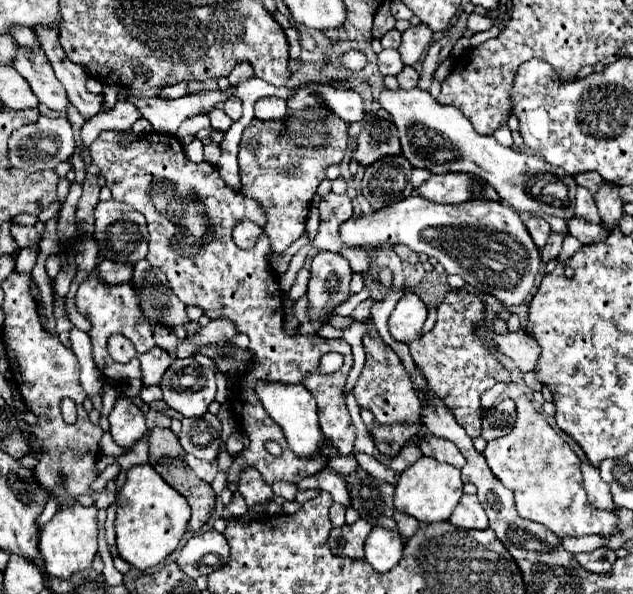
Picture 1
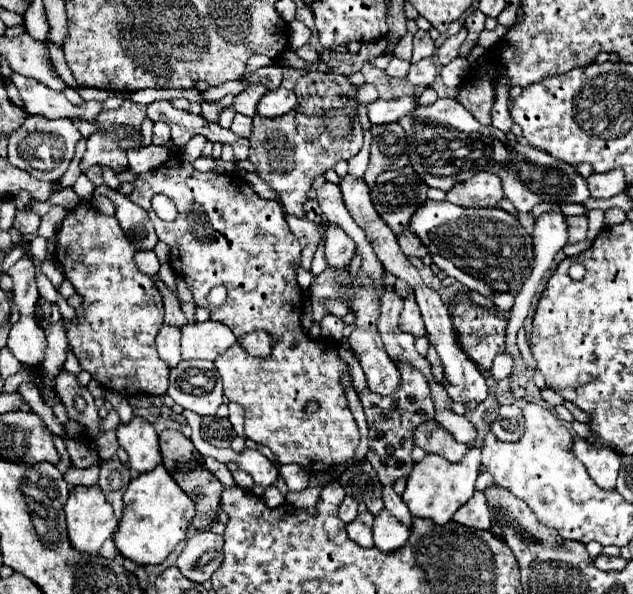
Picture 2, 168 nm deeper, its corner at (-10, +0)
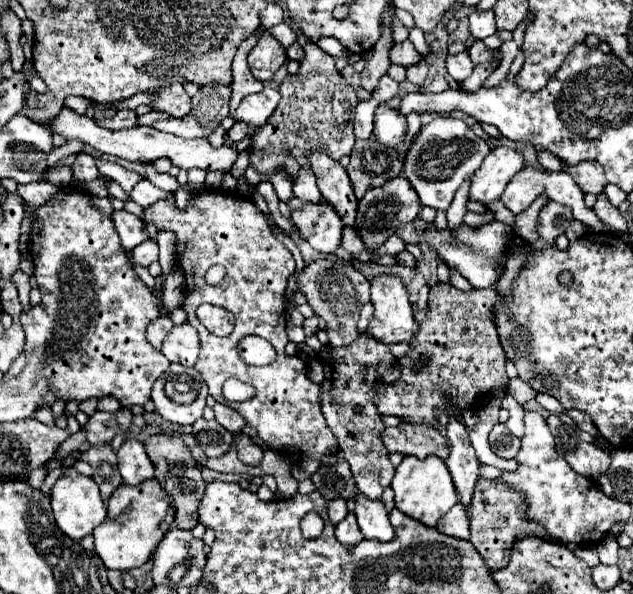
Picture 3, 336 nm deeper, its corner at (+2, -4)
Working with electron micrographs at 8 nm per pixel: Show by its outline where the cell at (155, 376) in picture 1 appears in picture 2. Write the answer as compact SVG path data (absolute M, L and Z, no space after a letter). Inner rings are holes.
M164 324L156 336L158 354L162 360L166 360L170 366L176 366L180 358L180 328Z

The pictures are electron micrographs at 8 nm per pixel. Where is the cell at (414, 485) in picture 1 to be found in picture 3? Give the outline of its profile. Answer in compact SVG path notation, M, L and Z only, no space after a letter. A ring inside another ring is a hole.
M406 456L396 468L392 490L396 494L396 508L426 526L436 526L436 522L458 502L456 486L452 484L448 466L438 456L426 456L424 460L416 456Z

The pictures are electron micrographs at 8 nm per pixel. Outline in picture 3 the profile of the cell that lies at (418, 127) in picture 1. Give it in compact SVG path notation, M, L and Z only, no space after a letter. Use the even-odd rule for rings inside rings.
M438 114L412 140L404 158L404 176L416 188L416 194L424 206L446 210L460 184L480 168L490 150L492 148L476 136L464 120Z

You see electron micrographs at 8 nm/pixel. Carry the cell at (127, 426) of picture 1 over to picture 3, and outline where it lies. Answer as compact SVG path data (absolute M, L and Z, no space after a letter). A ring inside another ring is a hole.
M126 438L116 454L118 454L118 470L124 478L124 484L140 484L148 478L154 478L152 460L148 460L142 442Z

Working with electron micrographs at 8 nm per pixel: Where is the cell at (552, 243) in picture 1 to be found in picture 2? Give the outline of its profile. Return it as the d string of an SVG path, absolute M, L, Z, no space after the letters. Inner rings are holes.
M568 216L568 242L580 242L586 238L588 218L586 216Z

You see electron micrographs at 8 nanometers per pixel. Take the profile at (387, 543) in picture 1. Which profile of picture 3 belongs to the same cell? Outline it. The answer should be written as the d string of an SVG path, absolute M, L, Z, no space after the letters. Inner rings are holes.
M366 496L356 498L356 516L358 526L366 540L392 540L394 528L390 524L388 512L380 500L368 500Z

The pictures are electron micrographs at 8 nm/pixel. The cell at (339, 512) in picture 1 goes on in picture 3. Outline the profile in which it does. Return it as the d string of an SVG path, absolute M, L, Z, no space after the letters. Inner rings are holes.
M342 498L328 502L328 518L332 524L338 524L340 520L344 520L346 514L348 514L348 510L346 510L346 502Z

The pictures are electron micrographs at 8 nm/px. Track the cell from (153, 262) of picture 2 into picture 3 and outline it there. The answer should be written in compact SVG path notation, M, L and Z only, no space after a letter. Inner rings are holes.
M146 240L146 242L142 242L140 246L136 246L132 250L132 262L134 264L140 264L140 266L148 268L156 260L158 260L158 244L156 242Z

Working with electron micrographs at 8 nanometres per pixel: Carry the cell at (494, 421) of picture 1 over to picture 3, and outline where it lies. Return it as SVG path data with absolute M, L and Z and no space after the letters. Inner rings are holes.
M498 422L490 432L490 448L500 458L512 458L520 448L520 440L514 434L510 434L506 424Z

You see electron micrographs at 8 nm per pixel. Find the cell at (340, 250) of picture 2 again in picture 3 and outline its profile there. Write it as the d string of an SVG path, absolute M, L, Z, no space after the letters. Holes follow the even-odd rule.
M326 200L322 204L306 204L304 210L292 210L292 222L314 250L326 256L336 254L344 226Z

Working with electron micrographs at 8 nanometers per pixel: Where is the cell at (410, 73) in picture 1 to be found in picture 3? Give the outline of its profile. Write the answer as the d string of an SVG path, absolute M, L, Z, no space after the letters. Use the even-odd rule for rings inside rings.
M420 60L418 64L412 64L406 68L406 80L416 86L422 86L426 80L426 72L428 72L428 64L424 60Z

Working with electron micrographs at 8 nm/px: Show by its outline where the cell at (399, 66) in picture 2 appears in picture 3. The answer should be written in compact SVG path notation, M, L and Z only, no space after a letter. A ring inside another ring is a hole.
M384 74L380 80L378 80L378 86L376 86L376 94L372 96L376 102L386 102L390 98L394 98L398 94L398 82L394 82L388 74Z

